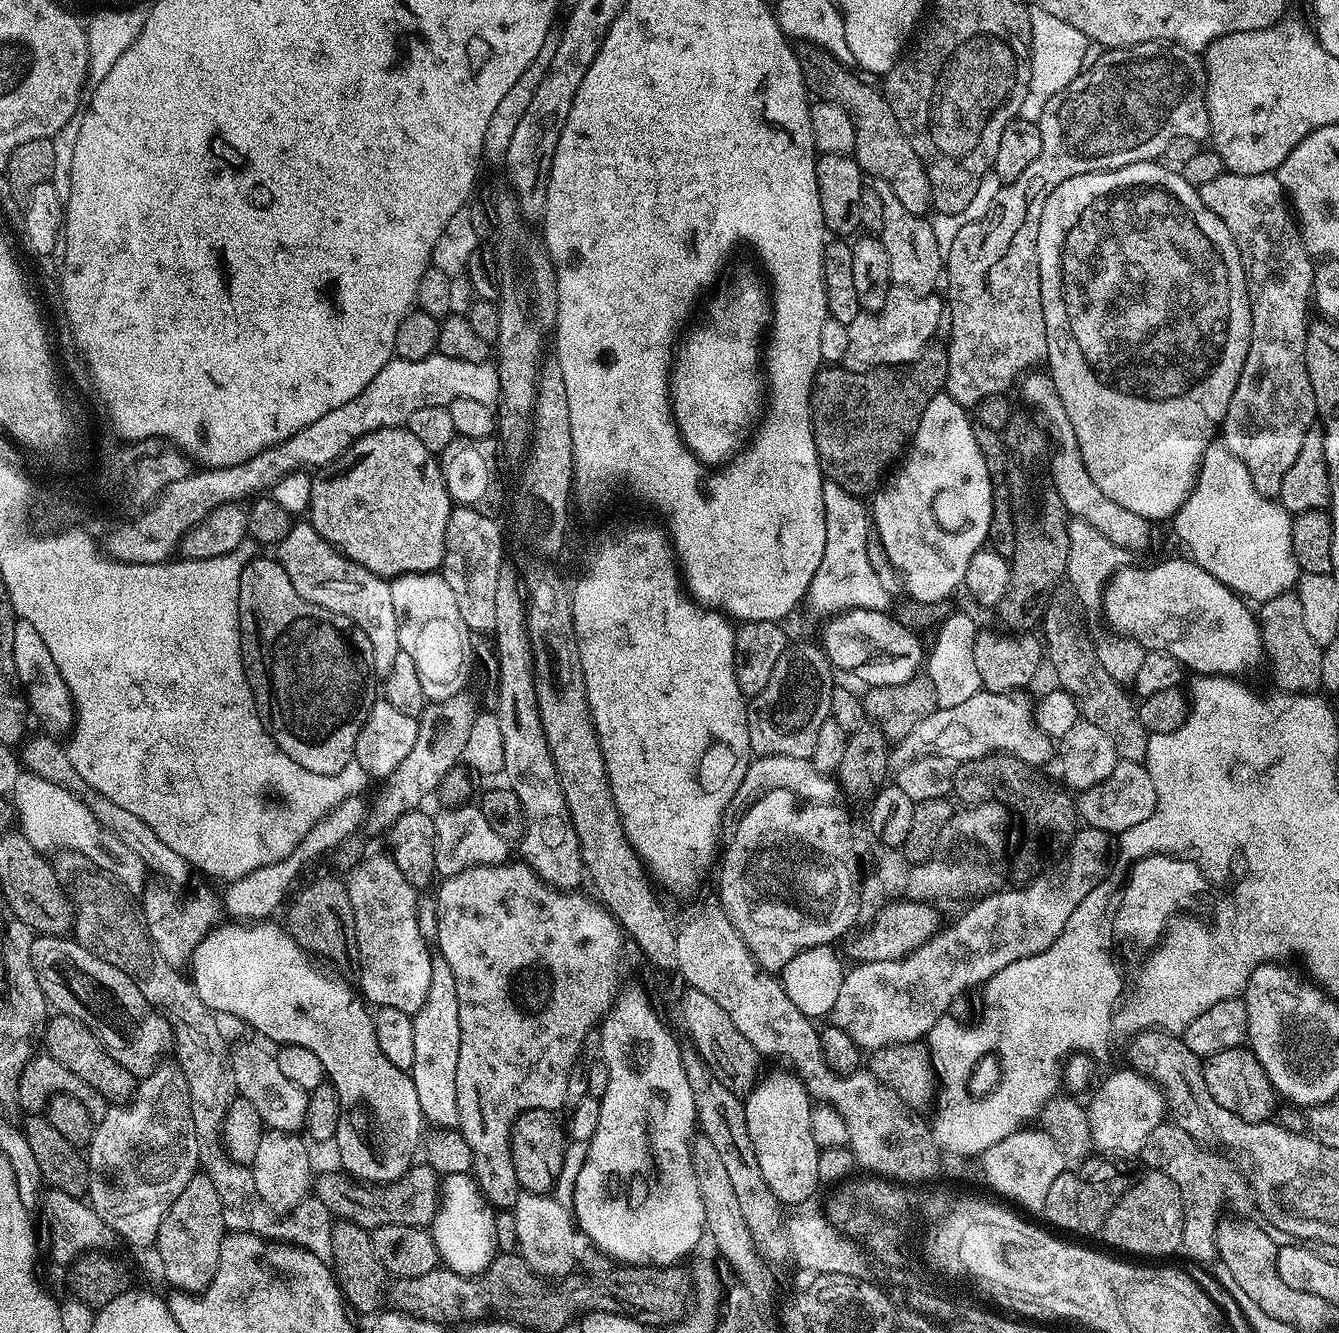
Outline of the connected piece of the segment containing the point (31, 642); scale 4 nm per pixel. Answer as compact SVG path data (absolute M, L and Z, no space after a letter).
M17 619L14 626L14 670L20 679L20 686L28 702L28 707L36 712L48 723L47 731L67 733L74 723L74 709L72 707L72 695L70 694L54 657L46 642L42 642L42 634L30 626L30 622Z

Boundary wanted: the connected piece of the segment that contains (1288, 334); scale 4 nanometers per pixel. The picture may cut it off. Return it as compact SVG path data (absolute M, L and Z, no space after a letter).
M1225 170L1198 191L1202 202L1220 219L1226 230L1230 230L1238 246L1252 306L1252 337L1234 398L1230 398L1230 406L1226 410L1222 443L1232 451L1234 458L1242 462L1242 466L1246 466L1254 482L1254 490L1263 496L1276 498L1282 490L1282 478L1286 478L1286 470L1294 466L1302 450L1302 438L1318 420L1304 353L1304 339L1310 323L1308 304L1310 308L1314 260L1304 246L1297 218L1276 174L1234 174Z

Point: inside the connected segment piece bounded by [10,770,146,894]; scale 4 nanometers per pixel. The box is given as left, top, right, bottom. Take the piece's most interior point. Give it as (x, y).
(49, 815)

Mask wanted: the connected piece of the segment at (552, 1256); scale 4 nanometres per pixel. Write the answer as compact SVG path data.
M521 1191L514 1213L517 1220L518 1253L529 1264L530 1270L541 1278L571 1275L577 1267L578 1225L569 1208L560 1206L552 1194L539 1196L533 1192Z

